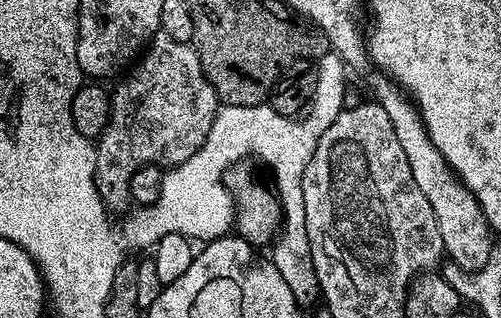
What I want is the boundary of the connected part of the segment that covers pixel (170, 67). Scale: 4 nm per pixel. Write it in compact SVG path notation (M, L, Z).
M158 31L128 72L129 76L120 77L122 80L118 82L117 89L112 89L109 97L109 121L95 144L97 189L106 209L113 214L130 205L129 183L139 169L150 166L162 170L174 168L177 164L187 162L187 158L191 158L191 154L195 154L203 142L207 142L207 134L211 134L211 122L215 122L219 107L217 92L203 74L196 48L192 44L175 42L175 38L166 32Z

